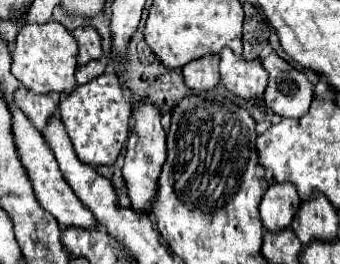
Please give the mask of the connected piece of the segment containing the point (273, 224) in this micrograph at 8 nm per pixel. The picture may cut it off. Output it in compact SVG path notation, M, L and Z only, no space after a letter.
M273 181L259 205L263 227L269 231L279 231L279 227L289 227L297 207L299 207L299 195L293 183Z

